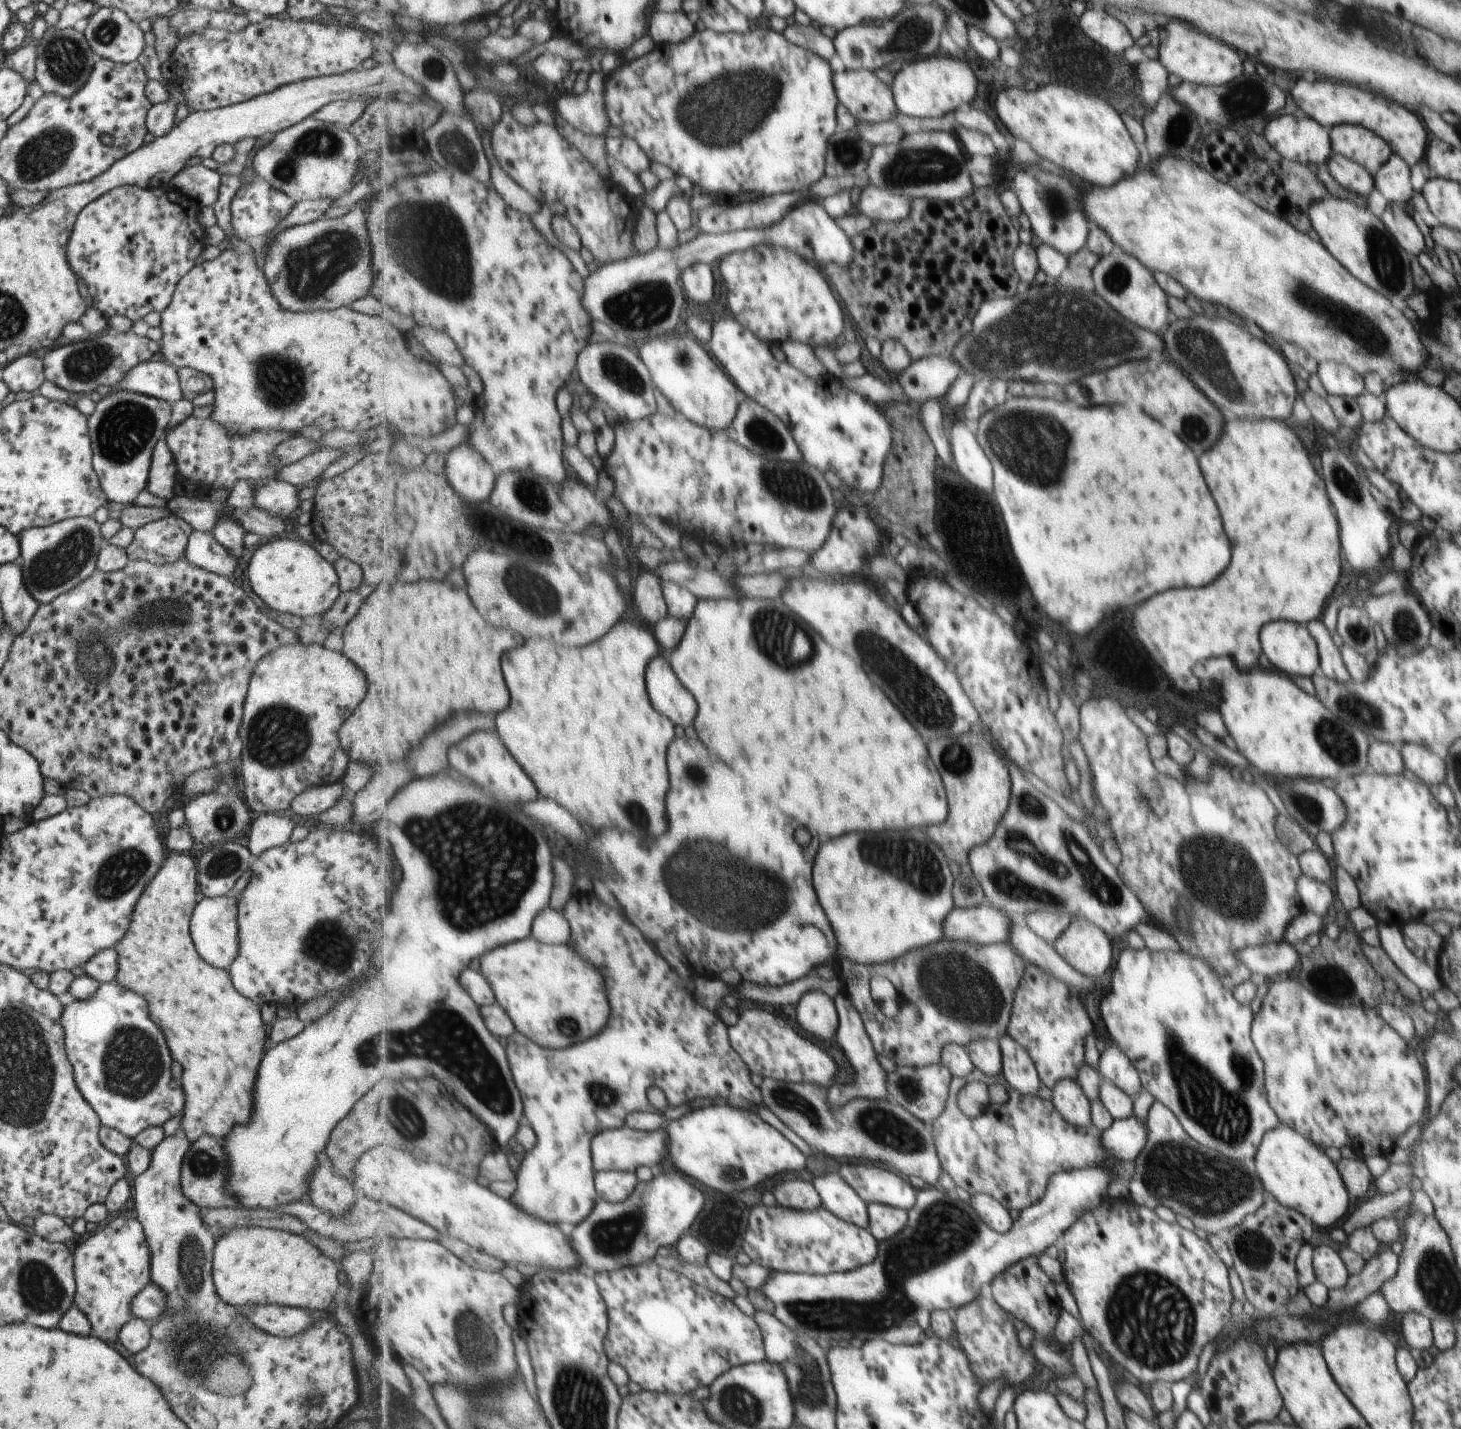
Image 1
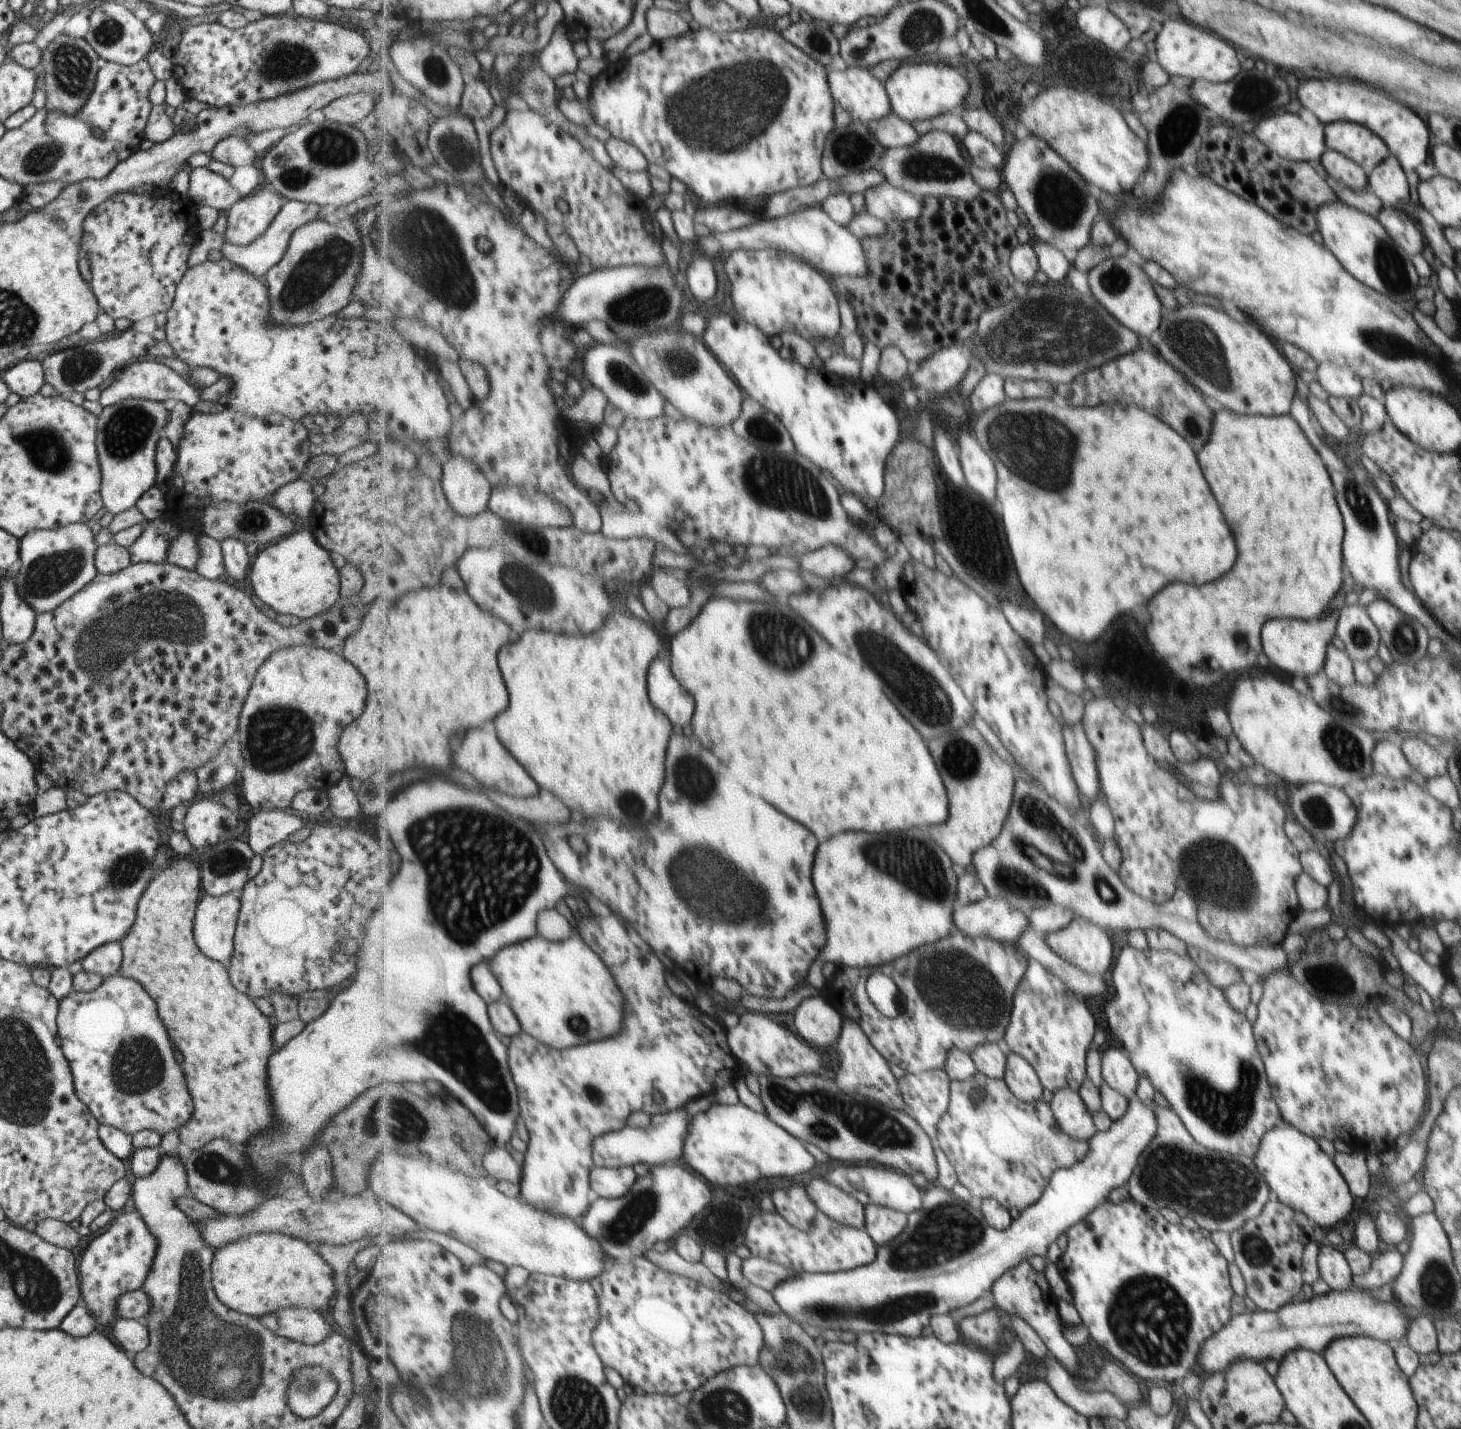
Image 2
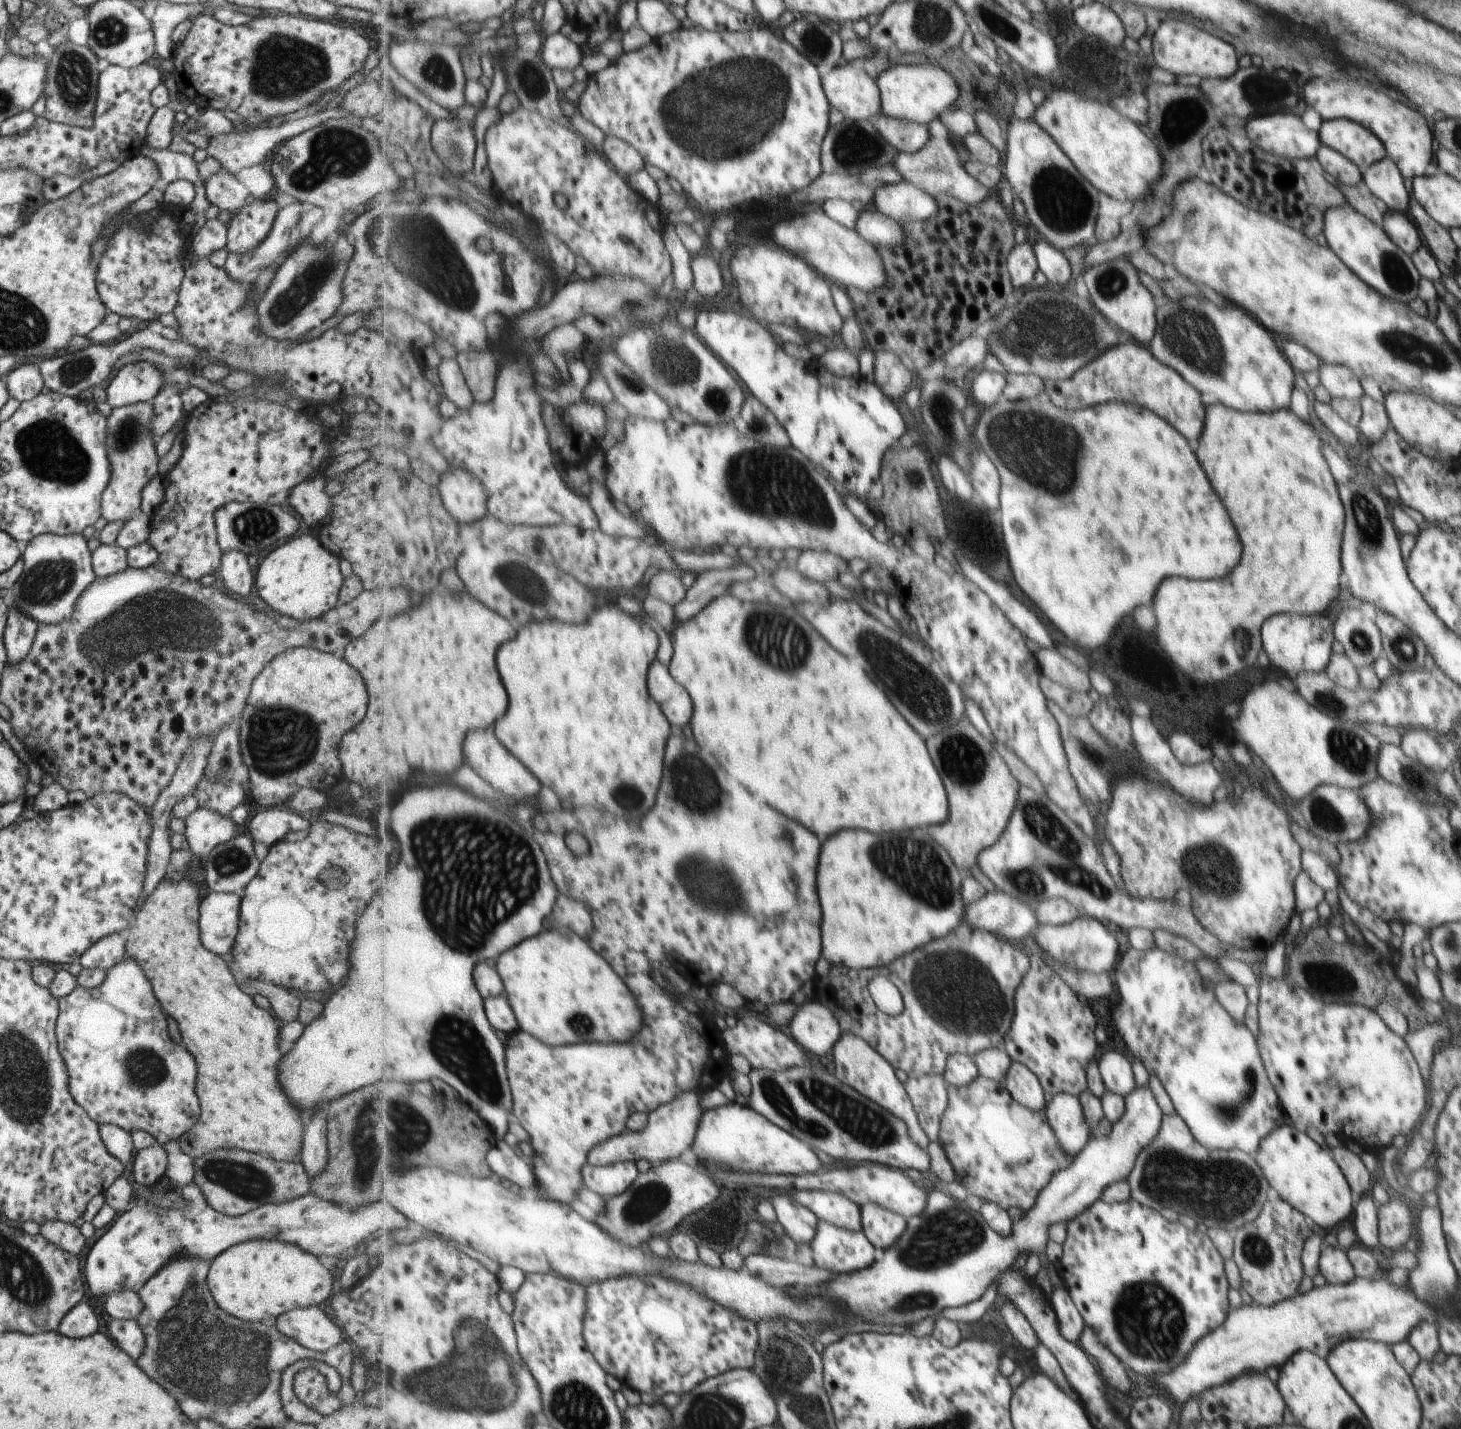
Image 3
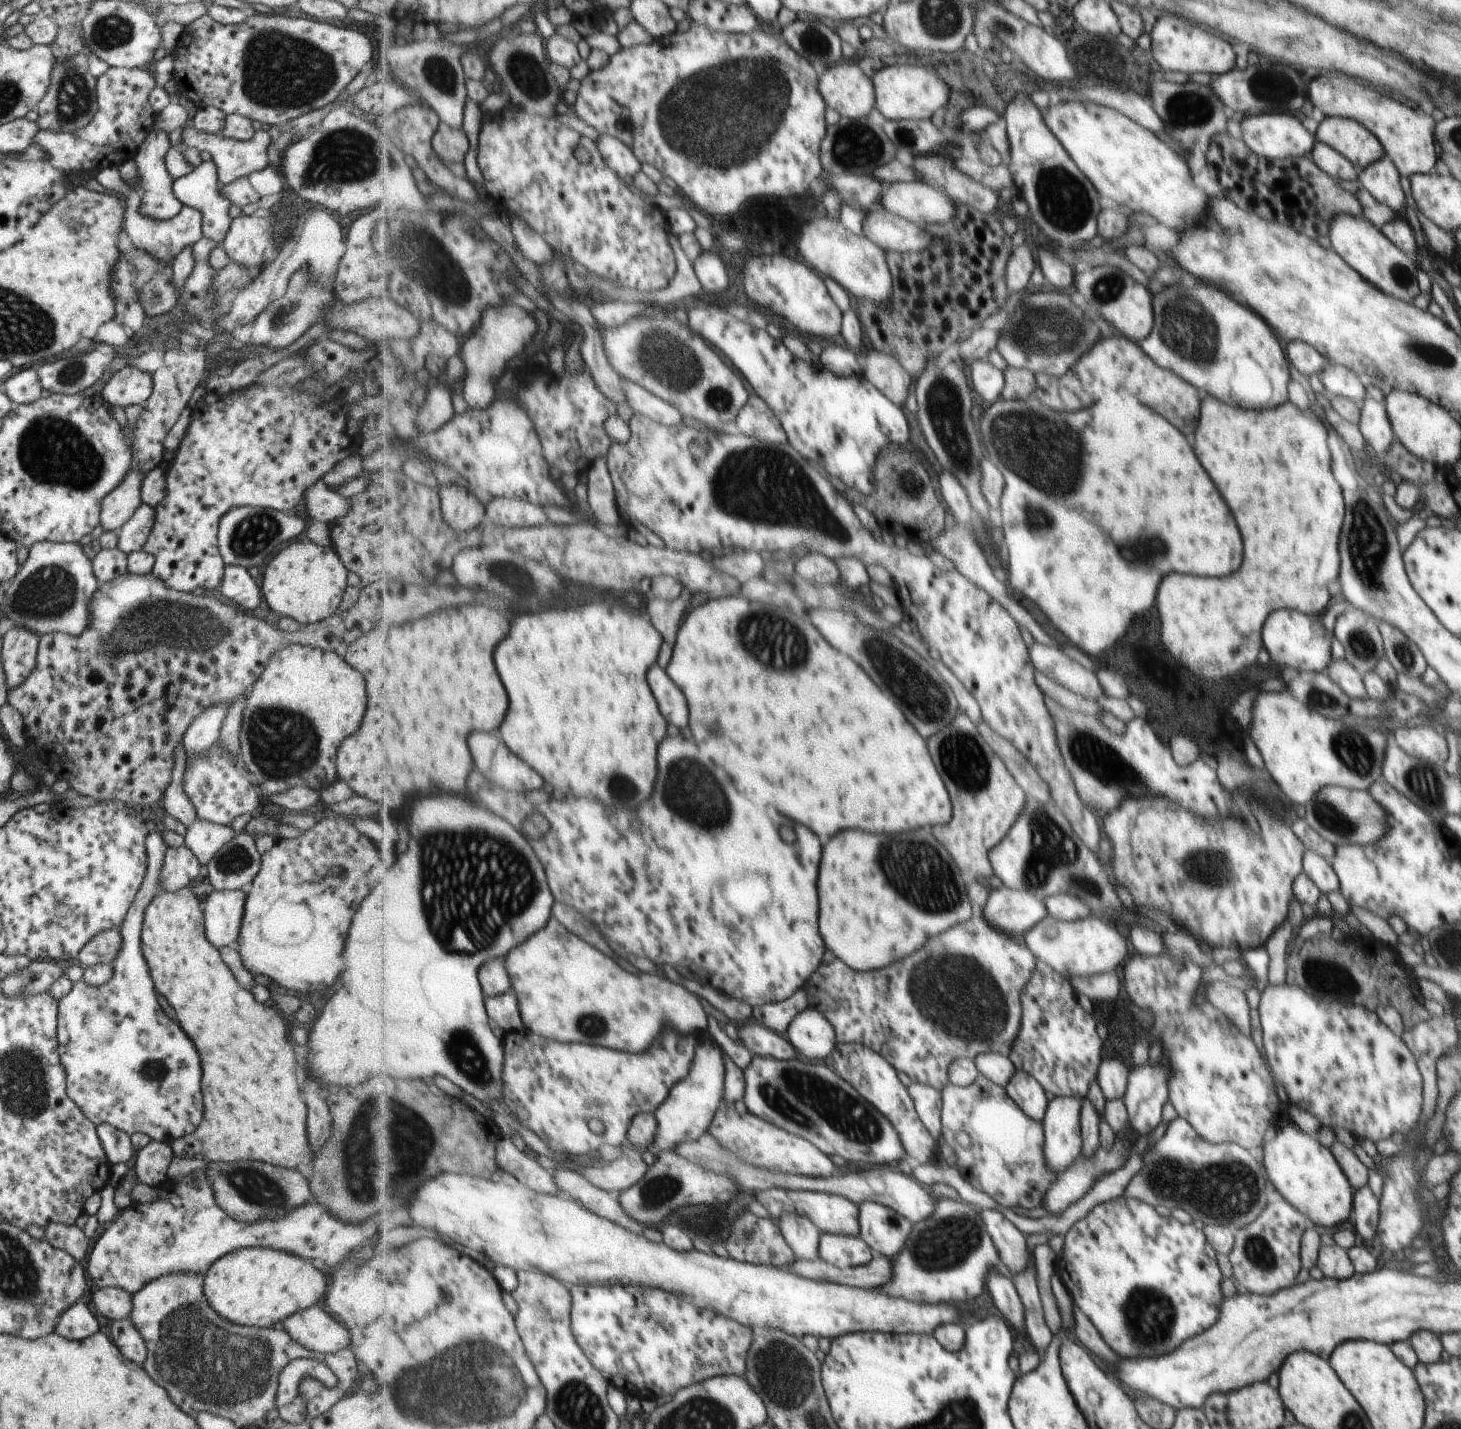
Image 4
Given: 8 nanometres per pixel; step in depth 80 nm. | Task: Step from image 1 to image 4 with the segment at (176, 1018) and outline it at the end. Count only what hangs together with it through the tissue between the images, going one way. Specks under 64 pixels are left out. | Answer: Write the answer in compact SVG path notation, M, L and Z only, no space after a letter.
M191 886L171 892L159 891L153 895L151 902L149 902L143 911L139 933L139 948L145 959L152 985L156 992L165 998L167 1004L175 1010L179 1028L183 1028L183 1032L187 1032L187 1036L191 1038L195 1050L199 1052L199 1060L201 1060L200 1090L202 1092L202 1105L204 1108L202 1119L189 1134L173 1140L170 1144L172 1154L178 1157L195 1157L206 1161L231 1162L239 1159L251 1159L252 1161L269 1163L273 1166L286 1169L295 1169L295 1166L299 1166L299 1164L311 1162L313 1153L308 1149L306 1134L303 1134L303 1132L306 1132L306 1112L305 1104L299 1098L300 1084L297 1082L297 1078L300 1078L297 1066L298 1057L293 1052L292 1046L289 1045L290 1040L287 1037L289 1020L283 1017L269 1002L256 1002L249 991L241 988L238 982L235 982L235 977L231 974L229 967L223 964L220 952L214 946L211 946L204 937L202 910L199 908L199 902L195 895L193 895Z

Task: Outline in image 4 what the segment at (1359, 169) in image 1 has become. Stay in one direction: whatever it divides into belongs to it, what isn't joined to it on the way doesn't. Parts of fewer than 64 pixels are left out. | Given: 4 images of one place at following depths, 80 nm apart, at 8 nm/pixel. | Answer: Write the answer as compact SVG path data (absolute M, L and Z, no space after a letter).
M1315 141L1315 146L1309 154L1314 163L1334 180L1357 180L1357 170L1354 166L1330 146Z

